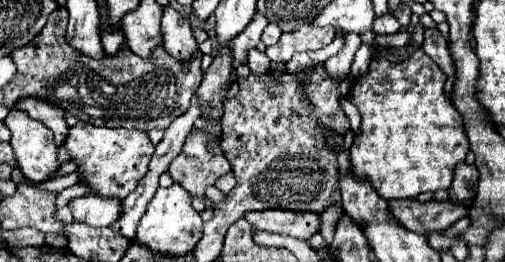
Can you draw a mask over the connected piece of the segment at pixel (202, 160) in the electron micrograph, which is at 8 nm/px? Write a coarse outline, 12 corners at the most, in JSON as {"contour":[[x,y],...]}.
{"contour":[[203,130],[191,132],[171,162],[173,182],[201,196],[231,172],[219,150]]}

